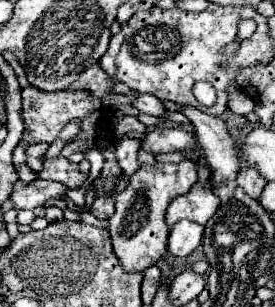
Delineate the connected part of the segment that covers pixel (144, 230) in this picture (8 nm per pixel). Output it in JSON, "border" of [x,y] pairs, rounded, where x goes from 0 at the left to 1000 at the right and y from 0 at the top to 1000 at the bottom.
{"border":[[[665,518],[651,531],[564,531],[513,537],[498,564],[469,570],[462,616],[433,629],[418,648],[418,694],[396,713],[396,765],[411,792],[411,818],[447,857],[462,883],[527,883],[564,863],[571,844],[607,821],[615,743],[600,720],[607,668],[651,642],[687,629],[687,616],[716,590],[716,537],[695,518]]]}

